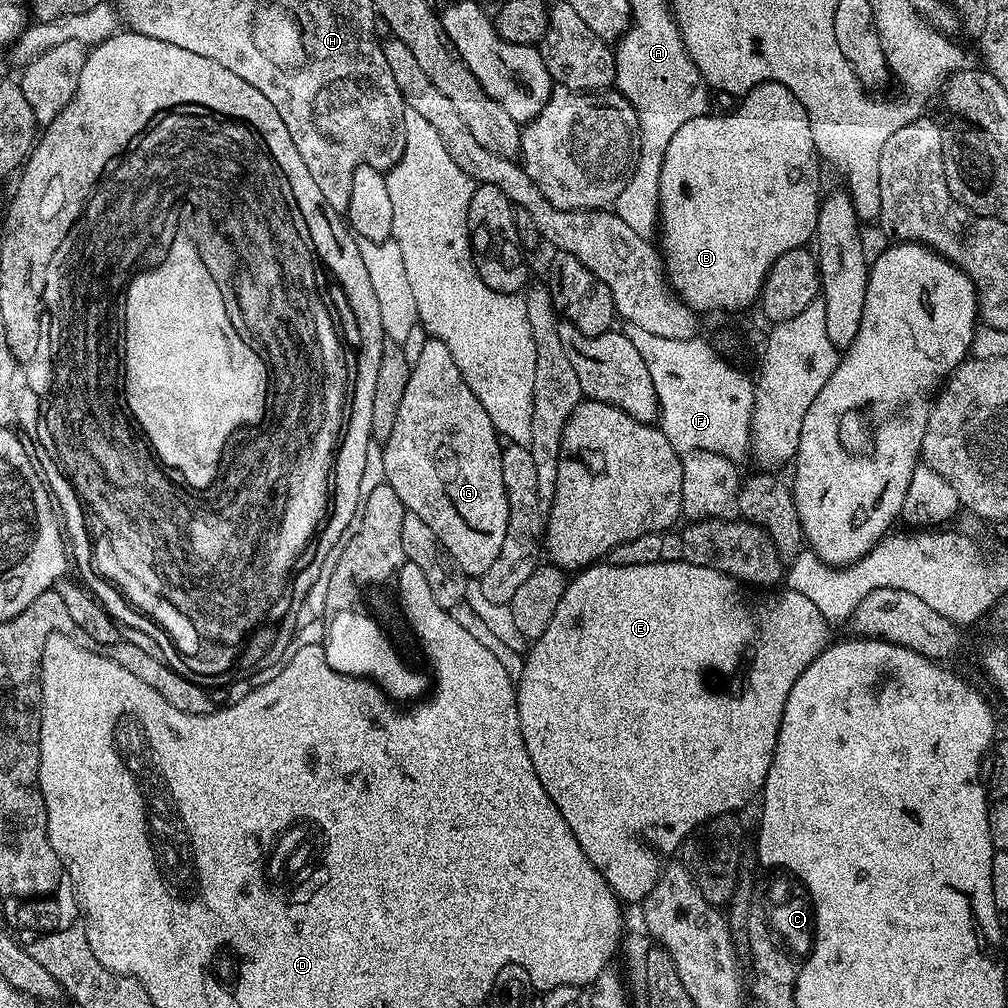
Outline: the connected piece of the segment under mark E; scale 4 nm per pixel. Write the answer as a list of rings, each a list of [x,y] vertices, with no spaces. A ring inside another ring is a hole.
[[[665,558],[646,566],[614,566],[597,562],[579,569],[567,581],[565,592],[545,632],[527,649],[524,669],[516,684],[522,742],[526,742],[526,754],[530,754],[530,762],[534,762],[538,782],[542,782],[554,806],[558,806],[558,814],[566,818],[566,826],[570,826],[574,838],[578,838],[578,846],[582,846],[586,858],[590,858],[625,905],[639,905],[658,882],[662,863],[652,848],[675,853],[701,824],[716,816],[739,813],[739,808],[746,807],[761,795],[774,758],[786,698],[794,682],[798,682],[798,674],[802,674],[802,670],[806,670],[806,666],[810,666],[810,662],[814,662],[814,658],[818,658],[830,643],[828,620],[818,614],[810,598],[792,588],[785,587],[784,592],[757,590],[741,584],[733,576],[710,570],[710,566],[694,566],[689,560],[675,559]]]

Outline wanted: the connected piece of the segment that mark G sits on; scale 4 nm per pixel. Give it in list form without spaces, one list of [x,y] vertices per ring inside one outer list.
[[[427,340],[418,354],[418,362],[412,364],[410,382],[406,382],[398,418],[394,418],[394,430],[390,430],[390,438],[382,447],[385,481],[402,498],[405,509],[418,514],[434,530],[438,542],[452,555],[465,577],[479,578],[486,574],[506,538],[508,503],[502,482],[502,440],[490,422],[490,414],[482,410],[482,402],[474,398],[474,390],[466,386],[462,370],[454,366],[454,357],[440,340]]]

